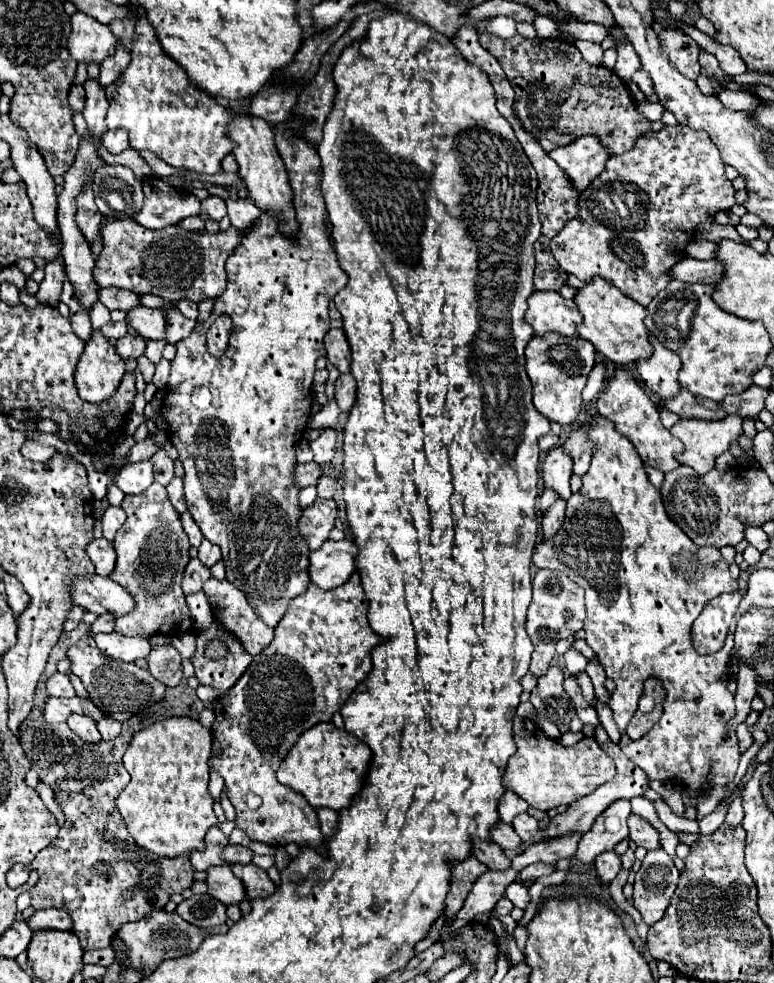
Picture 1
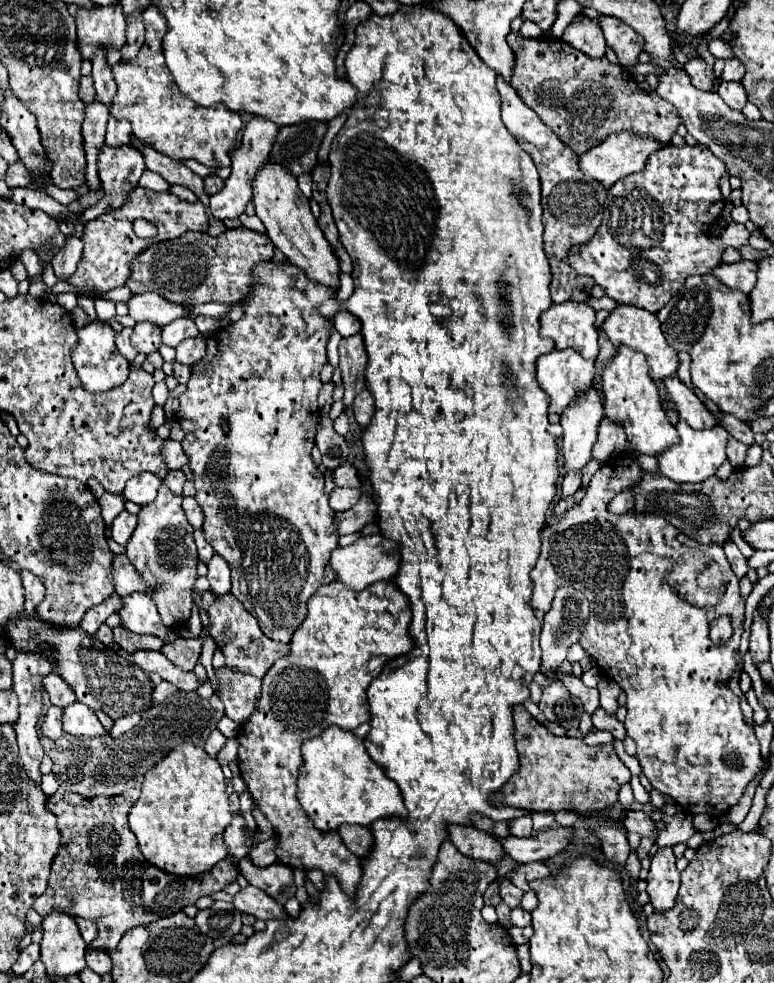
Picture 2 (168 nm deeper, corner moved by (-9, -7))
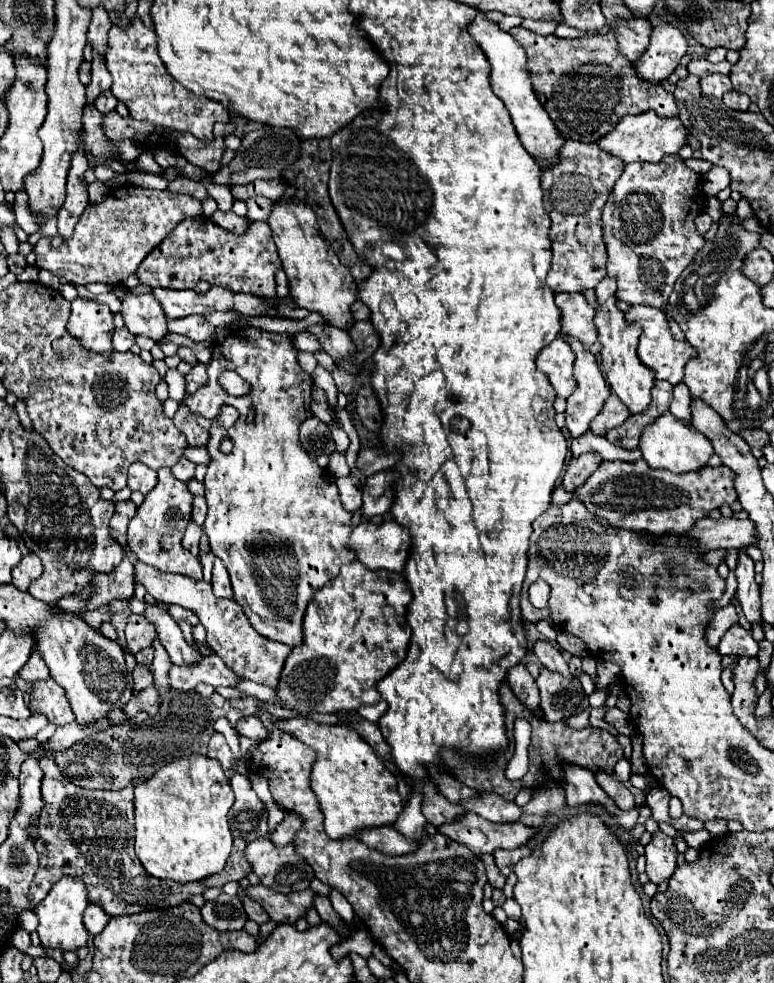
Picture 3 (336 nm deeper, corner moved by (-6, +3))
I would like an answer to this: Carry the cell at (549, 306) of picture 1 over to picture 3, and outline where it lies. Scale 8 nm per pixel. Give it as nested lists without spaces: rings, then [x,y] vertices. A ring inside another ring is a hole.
[[[558,293],[556,305],[562,311],[562,335],[582,341],[590,353],[598,355],[600,341],[592,321],[596,311],[588,305],[586,297],[582,293]]]

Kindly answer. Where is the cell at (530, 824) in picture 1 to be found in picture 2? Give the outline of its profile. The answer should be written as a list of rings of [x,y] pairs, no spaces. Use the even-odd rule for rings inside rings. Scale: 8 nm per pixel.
[[[525,815],[525,817],[519,817],[519,819],[513,819],[509,821],[509,833],[515,835],[515,837],[529,837],[533,835],[533,823],[531,823],[531,817]]]

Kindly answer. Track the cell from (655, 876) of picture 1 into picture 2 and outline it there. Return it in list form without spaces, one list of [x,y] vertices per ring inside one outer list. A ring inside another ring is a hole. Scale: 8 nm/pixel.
[[[663,847],[653,855],[647,877],[647,893],[651,895],[655,911],[667,911],[669,907],[673,907],[677,891],[679,891],[679,871],[675,867],[675,855],[671,847]]]

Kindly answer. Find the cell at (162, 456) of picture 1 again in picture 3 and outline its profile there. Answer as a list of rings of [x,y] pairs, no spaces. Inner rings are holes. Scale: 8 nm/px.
[[[182,457],[182,461],[178,461],[178,465],[172,467],[172,473],[174,473],[174,477],[178,477],[180,481],[188,481],[188,479],[194,477],[194,467],[196,467],[196,465],[194,465],[192,461],[188,461],[188,459]]]

